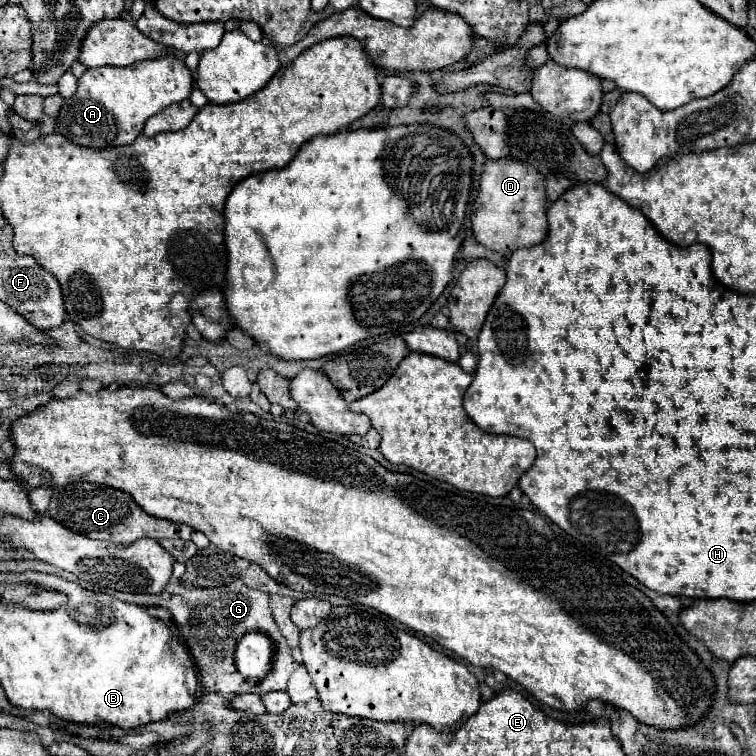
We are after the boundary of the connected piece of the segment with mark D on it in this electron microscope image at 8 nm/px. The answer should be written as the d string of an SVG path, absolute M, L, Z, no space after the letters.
M513 158L489 160L485 162L479 180L481 180L479 194L471 202L473 206L471 228L479 244L509 256L513 250L535 246L545 238L547 232L545 180L533 166Z

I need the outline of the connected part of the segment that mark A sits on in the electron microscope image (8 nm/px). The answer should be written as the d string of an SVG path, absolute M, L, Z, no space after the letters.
M167 48L161 58L143 60L141 64L133 66L101 66L101 68L89 68L77 82L75 100L65 100L57 114L57 132L65 134L71 142L87 148L111 148L111 146L123 146L131 144L143 130L143 124L149 116L161 112L169 104L181 102L189 98L193 90L193 74L189 66L185 64L185 56L181 52L175 52L173 48Z

